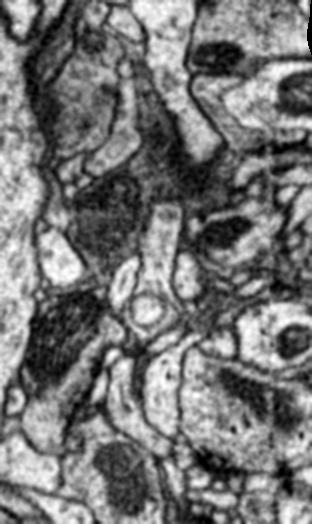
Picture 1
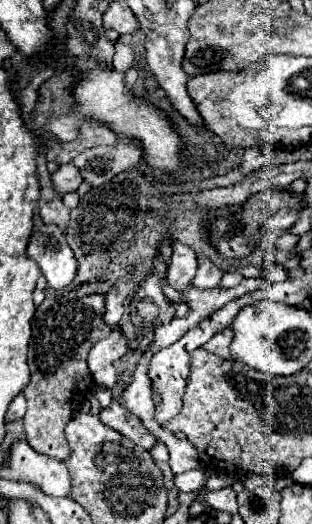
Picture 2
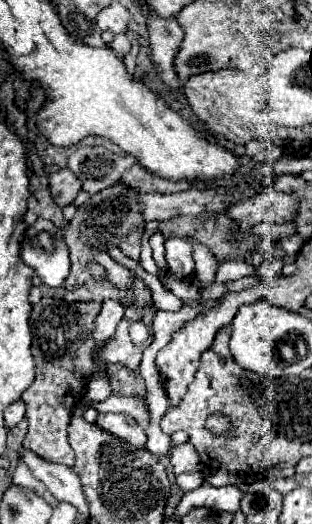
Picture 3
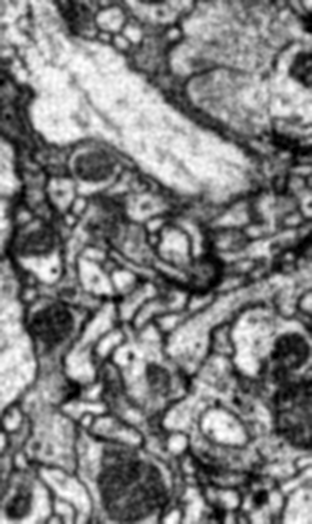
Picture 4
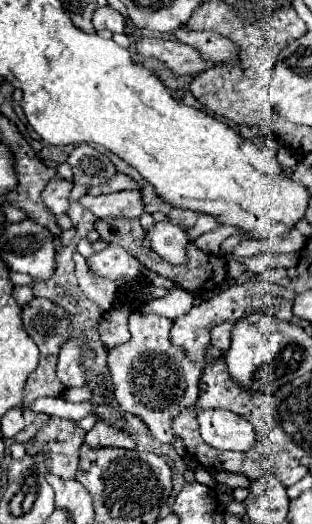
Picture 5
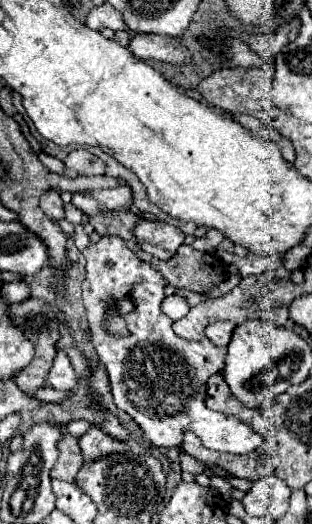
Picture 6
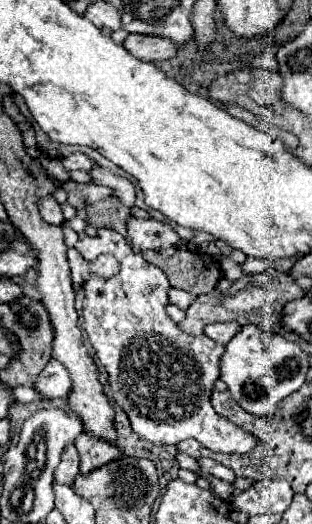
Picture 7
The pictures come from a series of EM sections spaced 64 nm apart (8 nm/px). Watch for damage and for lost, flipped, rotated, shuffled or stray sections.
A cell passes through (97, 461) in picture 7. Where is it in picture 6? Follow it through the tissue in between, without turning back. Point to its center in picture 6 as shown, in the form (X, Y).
(95, 444)

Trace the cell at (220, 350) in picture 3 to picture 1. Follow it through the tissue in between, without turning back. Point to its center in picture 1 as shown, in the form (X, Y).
(221, 343)

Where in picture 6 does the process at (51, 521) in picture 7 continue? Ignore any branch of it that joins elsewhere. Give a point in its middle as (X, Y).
(59, 521)

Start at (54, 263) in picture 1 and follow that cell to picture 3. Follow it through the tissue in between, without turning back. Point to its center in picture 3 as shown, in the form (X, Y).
(43, 248)

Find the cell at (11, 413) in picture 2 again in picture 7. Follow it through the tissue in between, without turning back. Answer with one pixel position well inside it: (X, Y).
(2, 433)

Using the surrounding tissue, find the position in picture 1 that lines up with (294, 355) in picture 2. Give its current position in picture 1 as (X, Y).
(294, 355)

